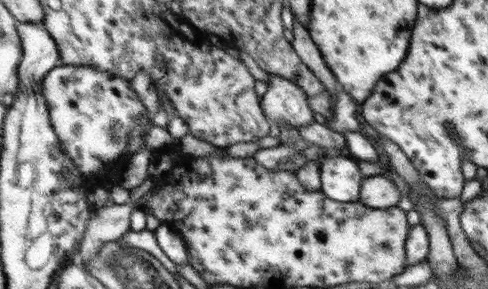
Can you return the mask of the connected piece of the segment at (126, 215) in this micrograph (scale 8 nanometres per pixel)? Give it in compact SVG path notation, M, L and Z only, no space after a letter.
M150 176L140 187L133 188L130 202L125 205L111 203L99 210L93 210L79 244L79 254L84 264L97 257L99 249L102 249L105 243L119 240L130 230L131 213L139 208L137 201L153 188L154 180L155 178Z

